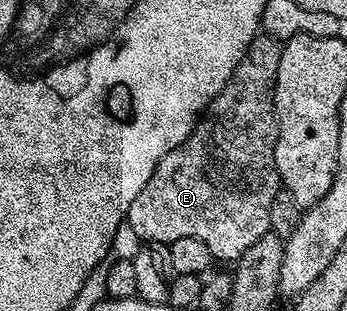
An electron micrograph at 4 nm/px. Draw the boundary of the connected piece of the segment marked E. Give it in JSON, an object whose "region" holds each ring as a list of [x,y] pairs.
{"region":[[[258,33],[246,49],[238,69],[226,81],[222,93],[214,97],[208,110],[200,116],[196,127],[154,169],[146,189],[134,197],[126,222],[142,241],[153,243],[173,243],[178,237],[198,237],[198,241],[210,249],[213,260],[235,261],[258,241],[258,237],[269,234],[270,205],[276,195],[281,194],[280,175],[276,172],[274,149],[278,141],[278,121],[276,120],[276,78],[282,43],[279,39]]]}

